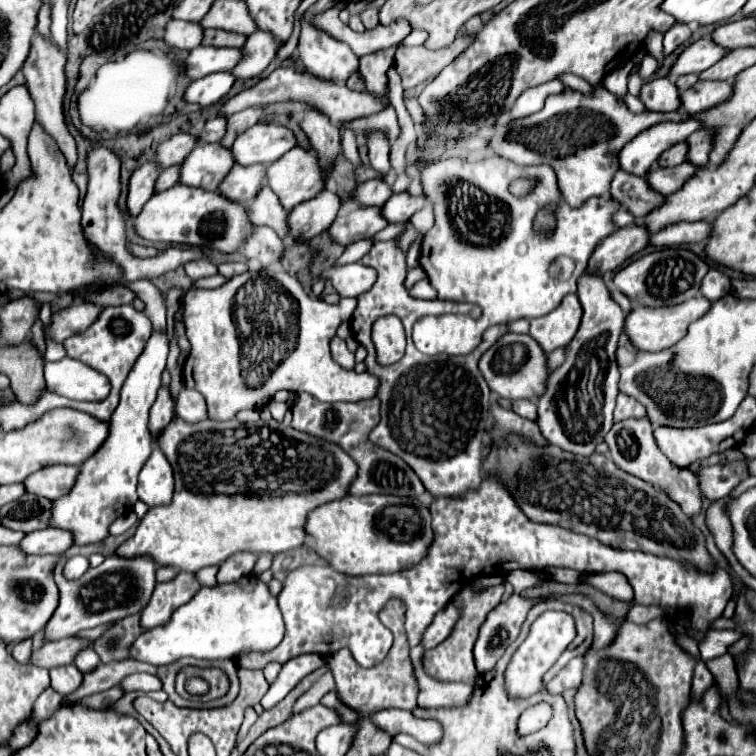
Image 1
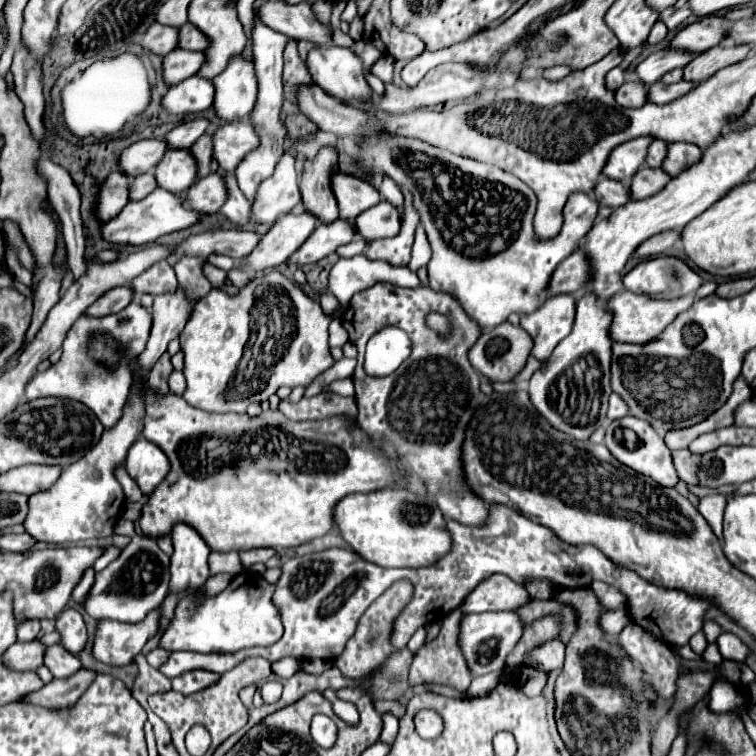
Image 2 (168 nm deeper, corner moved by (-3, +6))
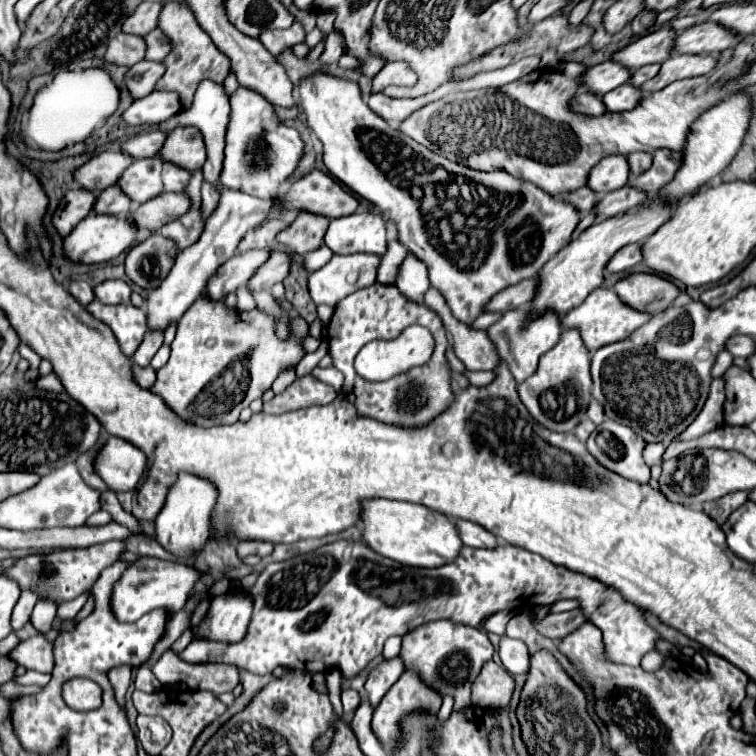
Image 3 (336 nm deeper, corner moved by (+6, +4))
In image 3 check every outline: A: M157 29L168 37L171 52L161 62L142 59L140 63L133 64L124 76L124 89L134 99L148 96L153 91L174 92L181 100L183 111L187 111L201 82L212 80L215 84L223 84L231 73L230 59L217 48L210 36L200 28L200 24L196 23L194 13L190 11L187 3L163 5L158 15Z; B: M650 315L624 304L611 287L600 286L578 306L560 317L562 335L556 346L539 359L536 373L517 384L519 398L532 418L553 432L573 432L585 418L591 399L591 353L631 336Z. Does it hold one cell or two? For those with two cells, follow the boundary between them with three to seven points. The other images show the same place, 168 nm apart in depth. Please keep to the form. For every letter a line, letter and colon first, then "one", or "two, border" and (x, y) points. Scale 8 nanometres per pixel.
A: two, border (161, 62), (164, 70), (155, 83), (154, 90)
B: two, border (563, 330), (573, 328), (579, 334), (581, 342), (590, 353)

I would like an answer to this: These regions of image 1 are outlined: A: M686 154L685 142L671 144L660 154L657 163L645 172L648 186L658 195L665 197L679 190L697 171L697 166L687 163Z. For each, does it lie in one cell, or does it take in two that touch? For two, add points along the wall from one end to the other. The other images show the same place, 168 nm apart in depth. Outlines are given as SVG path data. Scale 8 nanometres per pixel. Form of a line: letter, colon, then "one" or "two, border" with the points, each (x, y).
A: two, border (685, 161), (665, 167), (656, 164)

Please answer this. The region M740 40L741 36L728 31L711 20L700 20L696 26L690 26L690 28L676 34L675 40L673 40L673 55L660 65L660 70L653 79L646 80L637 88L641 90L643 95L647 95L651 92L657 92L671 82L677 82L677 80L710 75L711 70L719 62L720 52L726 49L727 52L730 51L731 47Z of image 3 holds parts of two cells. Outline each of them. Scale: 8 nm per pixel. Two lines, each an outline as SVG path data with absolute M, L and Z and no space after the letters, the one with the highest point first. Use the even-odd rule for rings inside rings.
M705 19L700 20L696 26L690 26L676 34L673 40L673 53L710 54L720 57L722 50L730 51L731 47L740 40L741 36Z
M673 53L668 60L660 65L660 70L653 79L646 80L637 88L641 90L643 95L651 94L651 92L657 92L671 82L677 82L677 80L710 75L711 70L717 66L718 62L719 56L717 55L678 55Z

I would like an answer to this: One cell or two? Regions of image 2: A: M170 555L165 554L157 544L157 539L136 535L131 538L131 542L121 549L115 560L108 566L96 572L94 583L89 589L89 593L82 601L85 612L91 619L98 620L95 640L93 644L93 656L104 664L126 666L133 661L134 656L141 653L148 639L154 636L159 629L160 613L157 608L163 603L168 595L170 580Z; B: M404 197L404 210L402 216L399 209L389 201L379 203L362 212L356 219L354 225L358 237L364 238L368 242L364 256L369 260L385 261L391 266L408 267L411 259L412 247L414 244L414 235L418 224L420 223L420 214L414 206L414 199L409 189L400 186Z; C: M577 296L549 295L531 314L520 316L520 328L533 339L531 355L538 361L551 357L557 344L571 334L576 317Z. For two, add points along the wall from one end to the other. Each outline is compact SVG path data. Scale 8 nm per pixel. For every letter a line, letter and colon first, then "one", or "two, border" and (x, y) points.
A: two, border (156, 610), (153, 609), (143, 619), (135, 622), (113, 619), (98, 621)
B: two, border (401, 216), (398, 231), (394, 235), (382, 237), (368, 243)
C: one

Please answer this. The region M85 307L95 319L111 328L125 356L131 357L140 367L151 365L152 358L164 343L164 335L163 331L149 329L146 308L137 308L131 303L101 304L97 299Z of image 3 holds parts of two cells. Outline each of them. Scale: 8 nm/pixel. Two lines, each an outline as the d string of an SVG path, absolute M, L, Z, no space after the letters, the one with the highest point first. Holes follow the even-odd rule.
M97 299L85 307L95 319L102 320L111 328L125 356L132 357L135 354L144 334L150 330L147 324L146 308L137 308L131 303L101 304Z
M146 331L138 349L132 355L131 361L134 361L140 367L151 365L152 358L158 352L158 349L160 349L162 343L164 343L163 331Z

